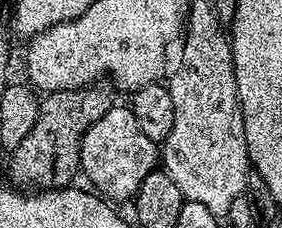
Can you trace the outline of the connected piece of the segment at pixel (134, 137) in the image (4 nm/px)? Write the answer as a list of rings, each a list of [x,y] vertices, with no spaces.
[[[114,104],[110,112],[106,112],[106,116],[98,119],[86,136],[82,136],[80,169],[83,177],[88,177],[87,185],[95,193],[113,203],[135,199],[142,180],[146,180],[146,176],[150,176],[157,166],[157,143],[152,142],[142,128],[138,128],[138,120],[134,120],[134,112],[127,105]]]

